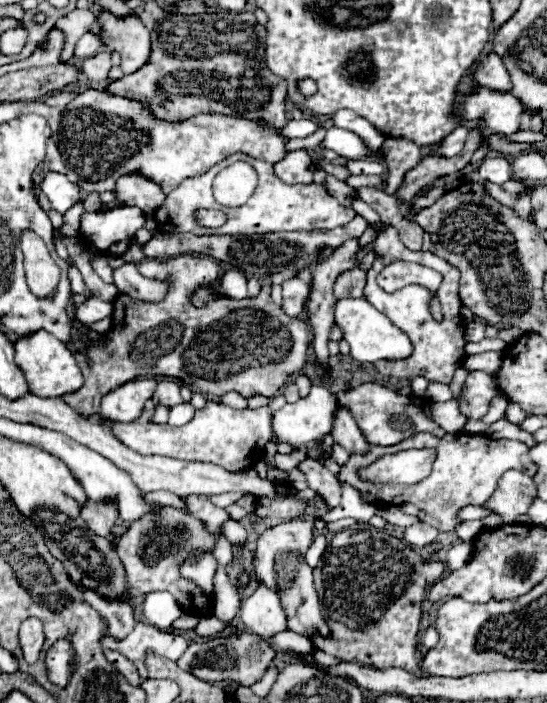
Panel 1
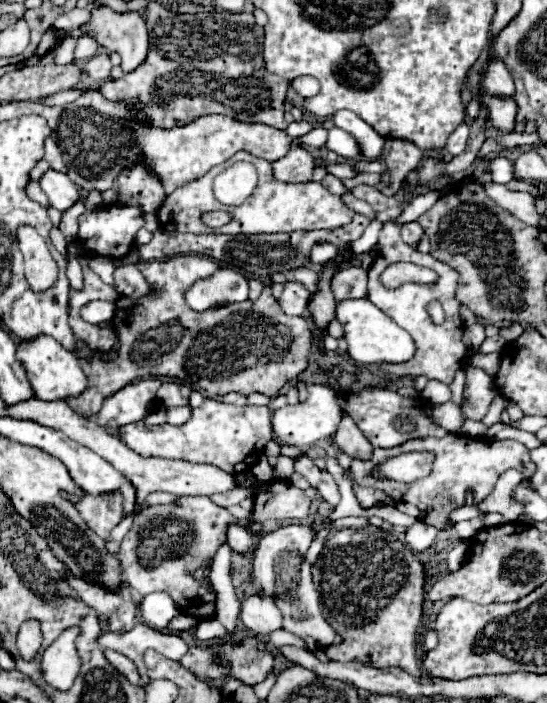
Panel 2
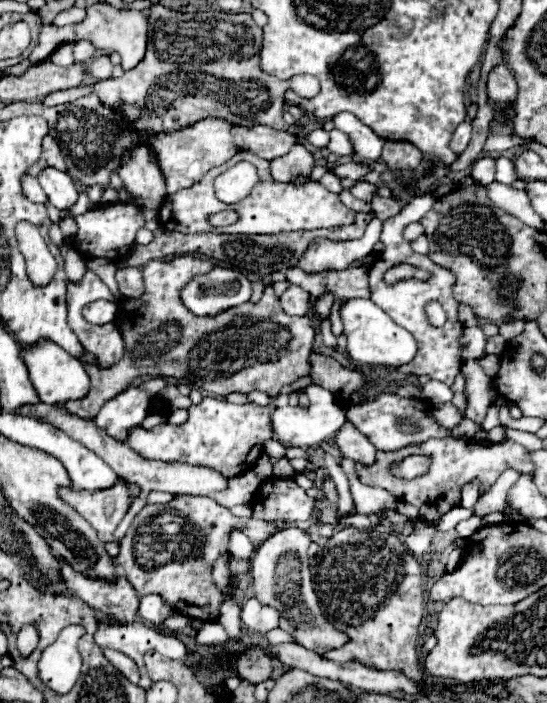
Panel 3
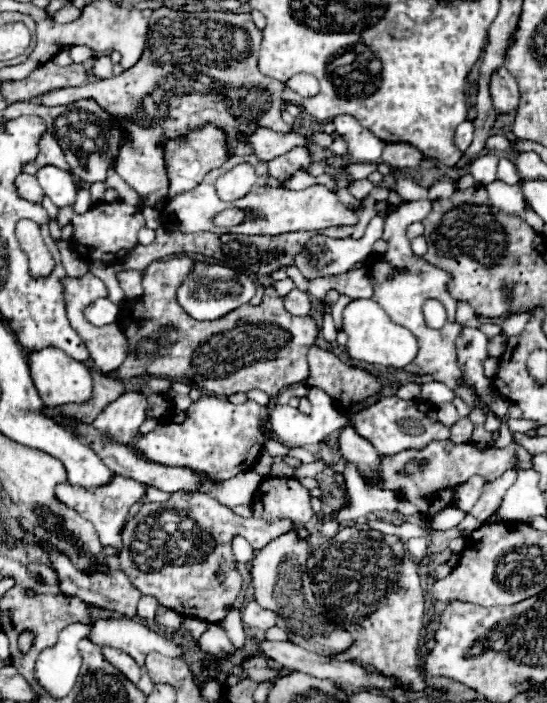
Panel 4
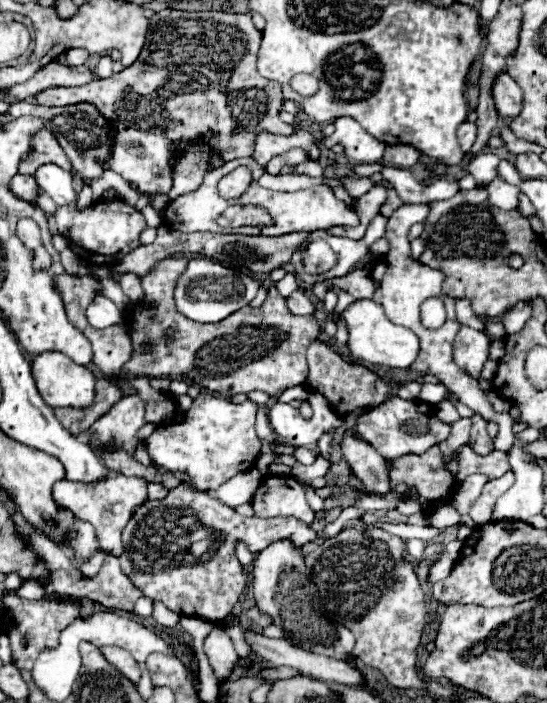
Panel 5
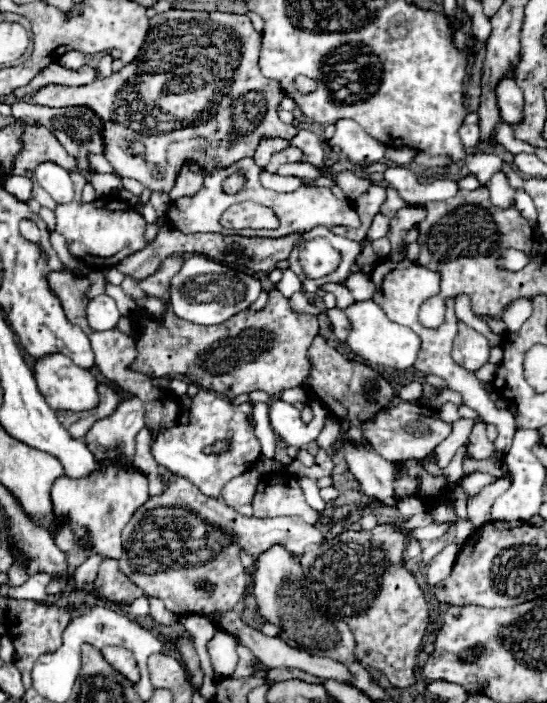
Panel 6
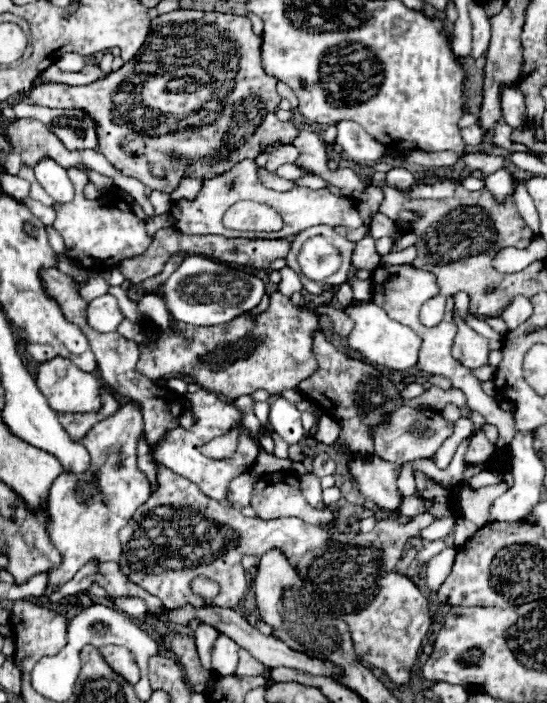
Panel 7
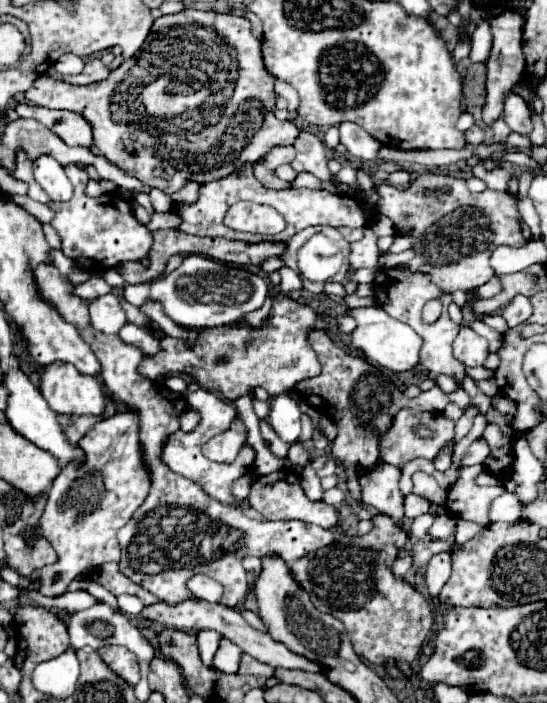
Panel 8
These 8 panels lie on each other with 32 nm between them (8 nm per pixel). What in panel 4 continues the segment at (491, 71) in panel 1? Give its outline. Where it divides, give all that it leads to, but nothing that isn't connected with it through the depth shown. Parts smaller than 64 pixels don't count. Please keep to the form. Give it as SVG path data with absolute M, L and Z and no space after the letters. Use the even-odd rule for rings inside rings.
M500 66L490 76L490 98L498 114L514 114L518 108L518 100L520 100L518 84L504 66Z

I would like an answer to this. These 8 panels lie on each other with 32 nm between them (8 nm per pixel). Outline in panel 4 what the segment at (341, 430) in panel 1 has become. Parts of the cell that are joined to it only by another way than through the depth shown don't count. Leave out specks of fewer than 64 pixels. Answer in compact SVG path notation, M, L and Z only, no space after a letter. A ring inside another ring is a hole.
M344 426L344 430L338 436L338 446L342 456L348 462L354 462L360 472L372 472L380 462L376 448L352 426Z

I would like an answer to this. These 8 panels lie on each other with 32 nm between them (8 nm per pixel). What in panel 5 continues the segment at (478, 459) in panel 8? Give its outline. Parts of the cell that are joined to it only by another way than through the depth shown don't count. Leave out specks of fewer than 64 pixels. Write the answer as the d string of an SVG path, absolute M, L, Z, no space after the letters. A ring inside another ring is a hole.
M476 412L472 416L472 432L470 436L469 446L472 446L478 454L488 454L493 446L493 441L486 429L486 420Z

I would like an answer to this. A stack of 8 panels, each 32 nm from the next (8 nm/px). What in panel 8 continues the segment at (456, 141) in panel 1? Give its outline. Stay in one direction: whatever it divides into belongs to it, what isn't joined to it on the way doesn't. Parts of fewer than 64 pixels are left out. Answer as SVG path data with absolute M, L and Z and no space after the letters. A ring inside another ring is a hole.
M476 124L464 132L464 140L466 140L466 144L474 144L474 146L478 146L478 144L484 144L484 138L486 138L484 130L482 130L480 126L476 126Z

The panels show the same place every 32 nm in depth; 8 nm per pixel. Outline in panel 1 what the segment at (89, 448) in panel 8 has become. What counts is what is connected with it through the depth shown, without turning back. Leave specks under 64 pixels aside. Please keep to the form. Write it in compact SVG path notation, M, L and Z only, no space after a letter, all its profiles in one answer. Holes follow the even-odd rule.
M130 380L114 388L102 398L100 412L116 422L136 420L144 408L144 402L152 398L156 380ZM88 500L88 506L82 508L82 518L86 520L90 530L100 536L106 536L116 520L116 506L104 506L94 500Z

